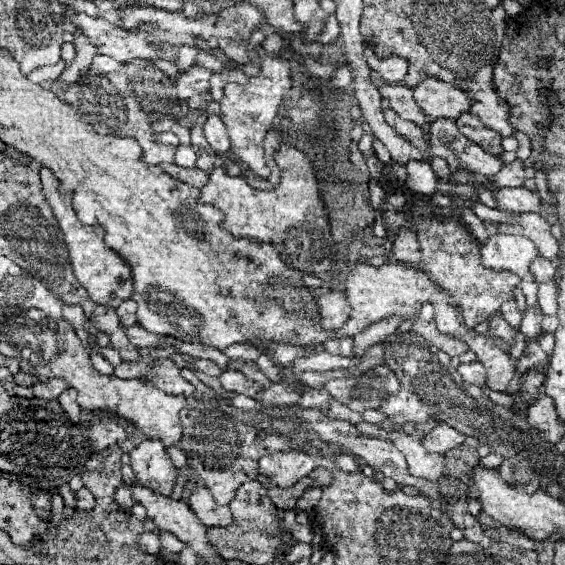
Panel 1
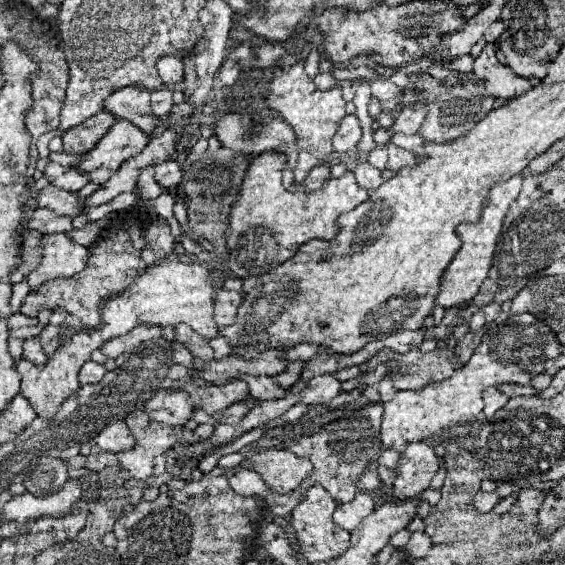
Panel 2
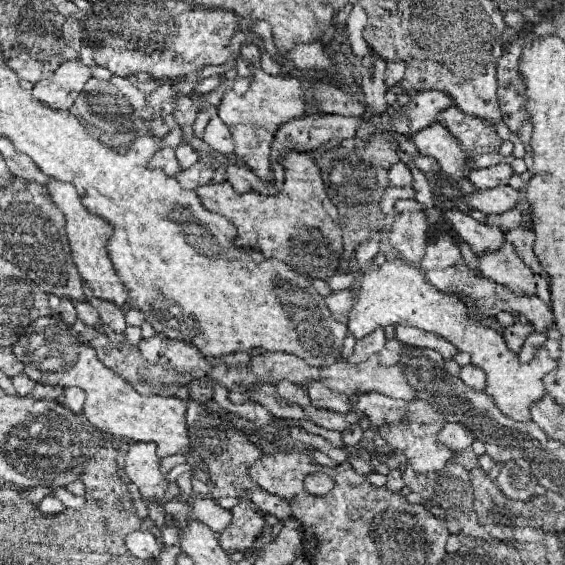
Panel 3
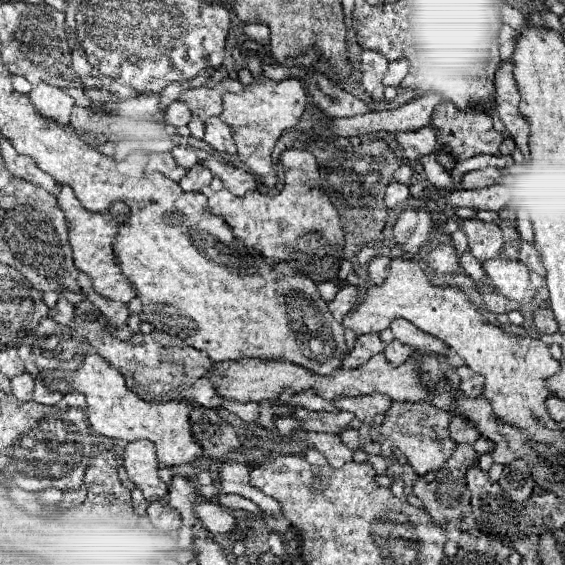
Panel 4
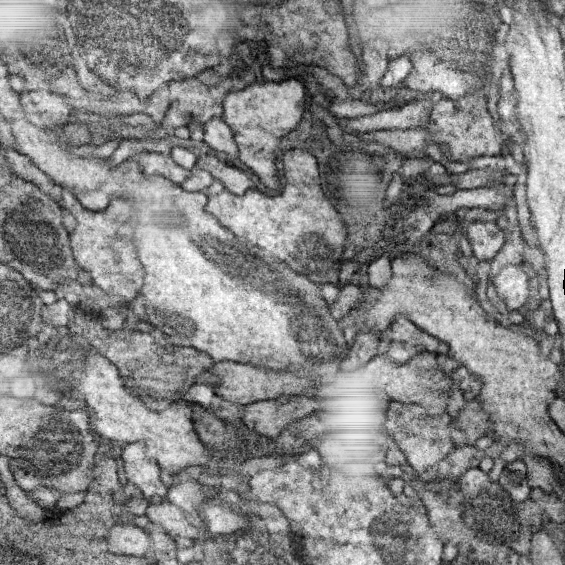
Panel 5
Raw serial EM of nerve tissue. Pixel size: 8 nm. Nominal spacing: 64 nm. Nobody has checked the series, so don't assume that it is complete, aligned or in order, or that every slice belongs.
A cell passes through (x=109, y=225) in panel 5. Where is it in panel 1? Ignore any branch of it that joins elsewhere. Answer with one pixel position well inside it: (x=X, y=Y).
(x=109, y=281)

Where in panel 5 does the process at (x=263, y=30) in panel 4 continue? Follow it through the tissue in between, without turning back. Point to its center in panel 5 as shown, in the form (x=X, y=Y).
(x=247, y=34)

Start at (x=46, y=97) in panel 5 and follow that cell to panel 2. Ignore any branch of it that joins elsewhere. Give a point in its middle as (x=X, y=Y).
(x=499, y=83)

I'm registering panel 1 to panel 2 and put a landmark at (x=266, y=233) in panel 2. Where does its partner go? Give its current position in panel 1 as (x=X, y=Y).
(x=298, y=233)

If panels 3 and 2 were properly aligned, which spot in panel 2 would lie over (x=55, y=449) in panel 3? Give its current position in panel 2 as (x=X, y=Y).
(x=509, y=449)

